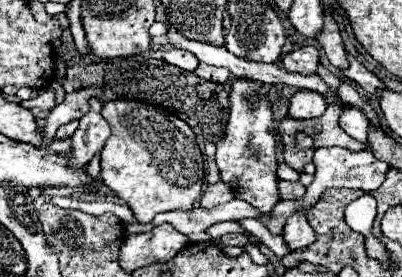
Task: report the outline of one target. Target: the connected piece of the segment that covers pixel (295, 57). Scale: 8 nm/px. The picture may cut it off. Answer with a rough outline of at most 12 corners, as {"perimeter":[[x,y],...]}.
{"perimeter":[[308,45],[282,57],[286,71],[312,75],[318,49]]}

